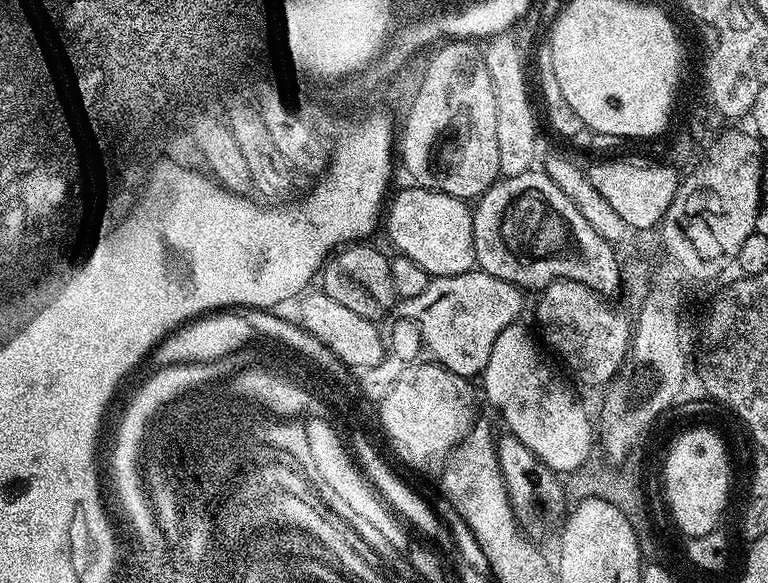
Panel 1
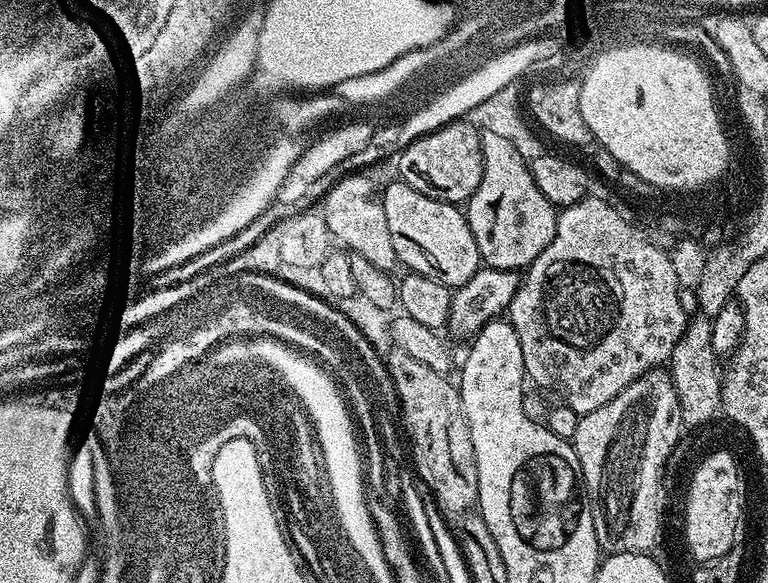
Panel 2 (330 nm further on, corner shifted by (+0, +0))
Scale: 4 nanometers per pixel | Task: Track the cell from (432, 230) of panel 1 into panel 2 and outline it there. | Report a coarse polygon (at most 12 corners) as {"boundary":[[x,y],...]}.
{"boundary":[[403,180],[383,186],[407,271],[453,290],[482,261],[467,215]]}

